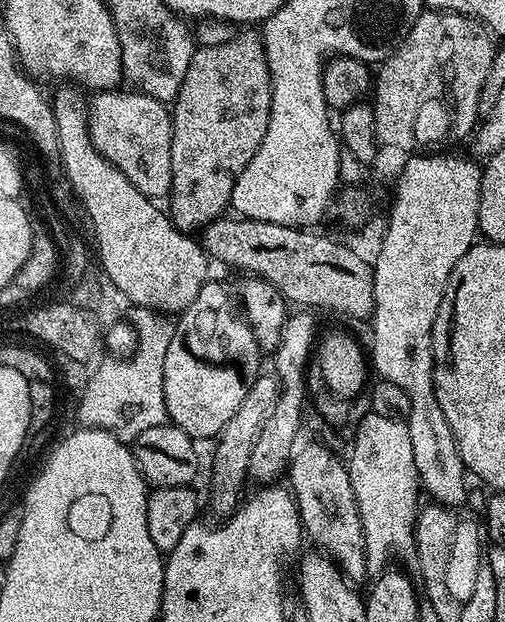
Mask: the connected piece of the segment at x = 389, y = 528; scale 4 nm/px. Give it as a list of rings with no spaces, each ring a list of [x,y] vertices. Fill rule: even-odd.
[[[371,410],[366,414],[358,424],[348,467],[363,522],[367,566],[371,573],[378,574],[389,565],[386,563],[393,556],[406,556],[409,552],[411,555],[415,551],[420,481],[412,456],[412,437],[408,435],[405,419],[385,417]]]

